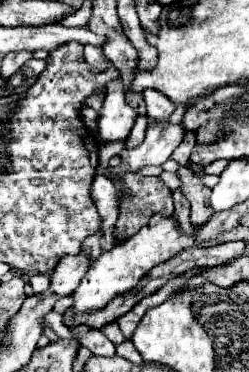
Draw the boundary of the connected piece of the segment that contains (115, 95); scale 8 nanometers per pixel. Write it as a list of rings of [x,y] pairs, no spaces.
[[[116,79],[110,83],[106,91],[106,99],[102,103],[100,111],[100,123],[98,123],[98,137],[102,143],[110,141],[124,141],[136,121],[136,113],[130,105],[124,101],[124,87],[122,81]]]

